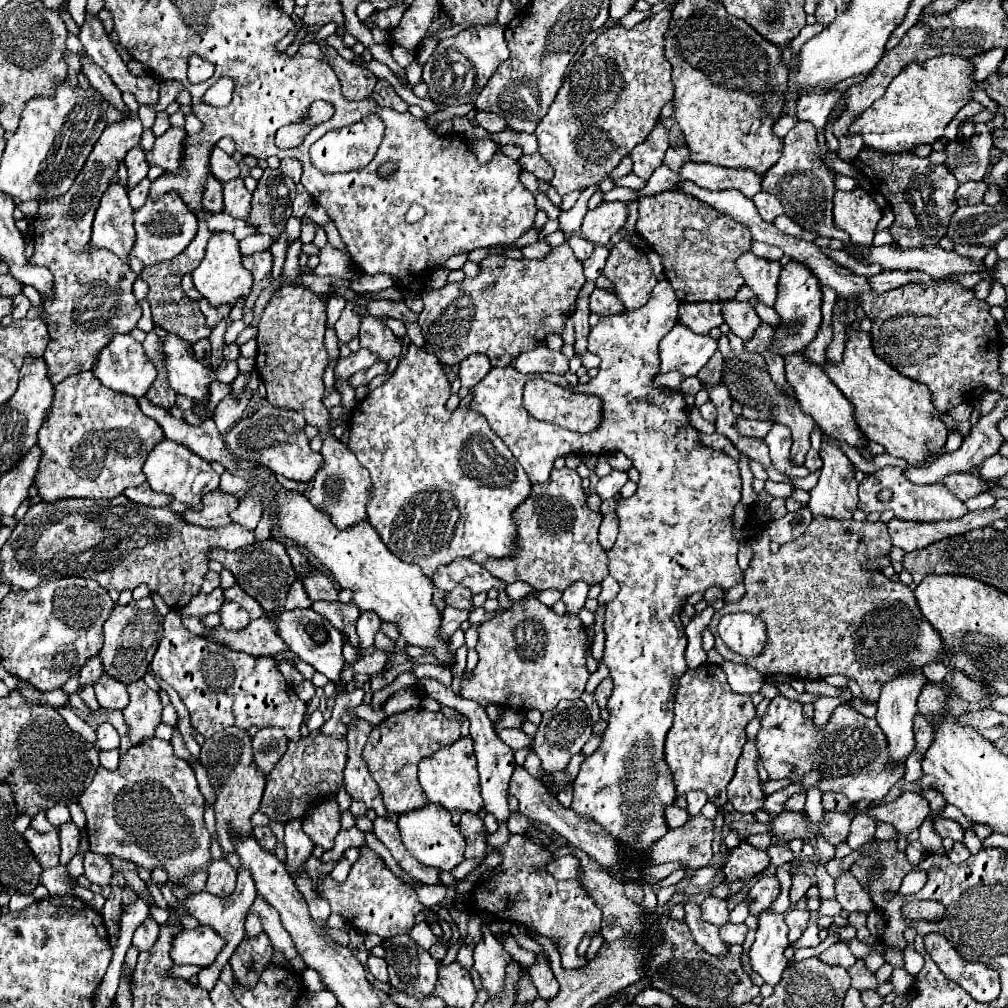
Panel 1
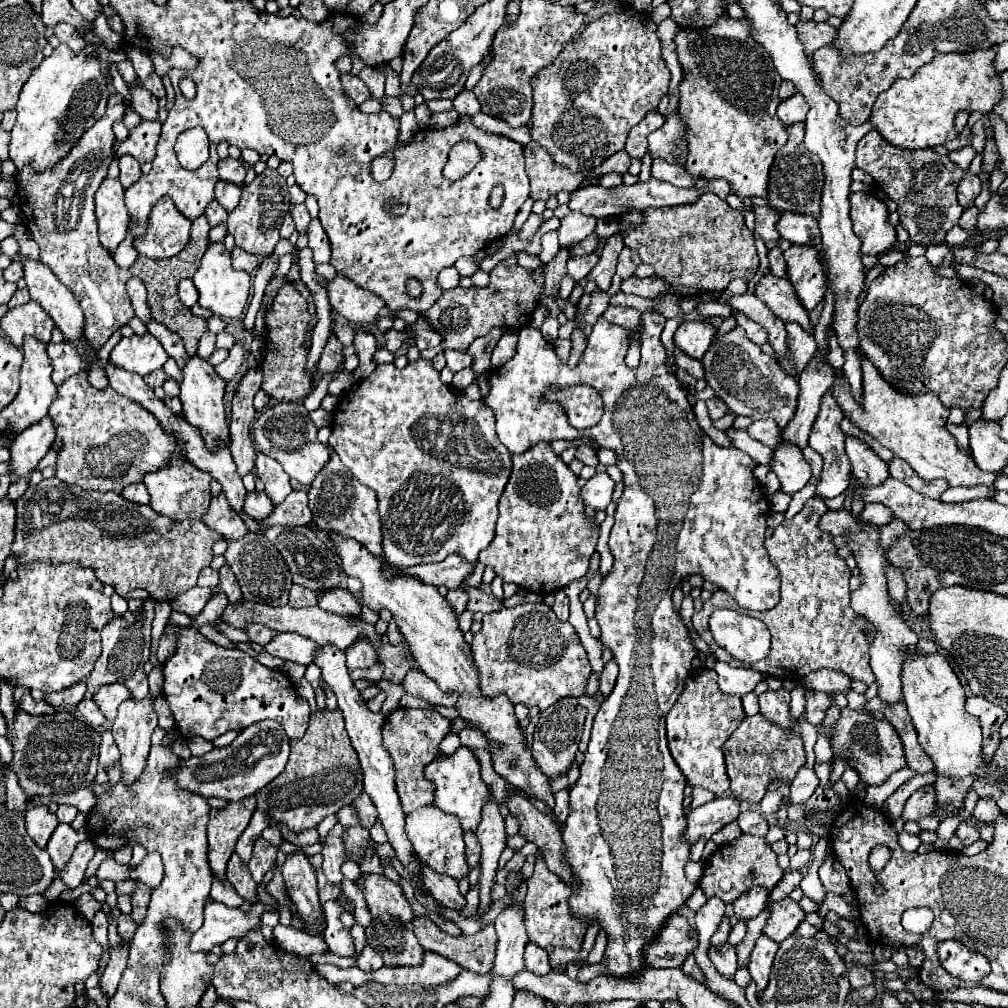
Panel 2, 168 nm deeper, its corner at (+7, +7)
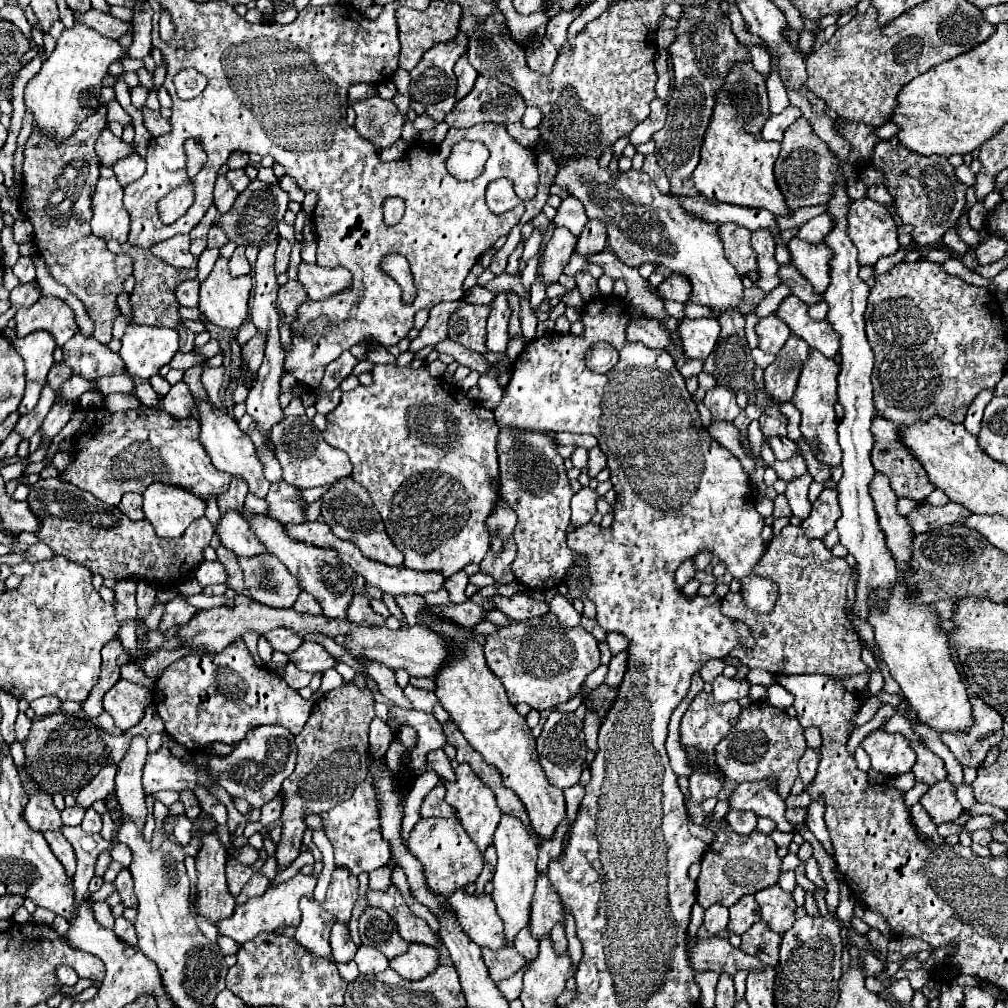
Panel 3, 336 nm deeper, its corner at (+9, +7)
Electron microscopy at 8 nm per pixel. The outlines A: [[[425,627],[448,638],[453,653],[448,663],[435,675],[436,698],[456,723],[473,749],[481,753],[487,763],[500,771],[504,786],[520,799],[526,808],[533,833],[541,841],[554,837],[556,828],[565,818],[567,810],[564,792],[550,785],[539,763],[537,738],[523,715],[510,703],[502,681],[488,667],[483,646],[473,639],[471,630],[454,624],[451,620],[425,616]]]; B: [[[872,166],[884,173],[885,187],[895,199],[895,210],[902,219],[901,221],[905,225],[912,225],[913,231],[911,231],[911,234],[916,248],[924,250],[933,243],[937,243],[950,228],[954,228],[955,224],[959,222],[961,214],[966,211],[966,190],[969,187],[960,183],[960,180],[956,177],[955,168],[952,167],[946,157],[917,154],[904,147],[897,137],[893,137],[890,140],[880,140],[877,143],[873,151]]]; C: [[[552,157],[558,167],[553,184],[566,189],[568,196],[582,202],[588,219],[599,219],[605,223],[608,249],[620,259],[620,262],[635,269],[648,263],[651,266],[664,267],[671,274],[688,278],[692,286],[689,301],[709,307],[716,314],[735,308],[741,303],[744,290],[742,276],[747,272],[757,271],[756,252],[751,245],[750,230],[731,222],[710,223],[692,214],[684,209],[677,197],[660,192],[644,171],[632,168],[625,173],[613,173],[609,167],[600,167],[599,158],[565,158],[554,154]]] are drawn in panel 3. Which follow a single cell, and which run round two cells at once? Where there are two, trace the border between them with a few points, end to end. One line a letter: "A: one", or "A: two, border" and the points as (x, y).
A: one
B: one
C: two, border (720, 224), (717, 230), (724, 256), (741, 276)

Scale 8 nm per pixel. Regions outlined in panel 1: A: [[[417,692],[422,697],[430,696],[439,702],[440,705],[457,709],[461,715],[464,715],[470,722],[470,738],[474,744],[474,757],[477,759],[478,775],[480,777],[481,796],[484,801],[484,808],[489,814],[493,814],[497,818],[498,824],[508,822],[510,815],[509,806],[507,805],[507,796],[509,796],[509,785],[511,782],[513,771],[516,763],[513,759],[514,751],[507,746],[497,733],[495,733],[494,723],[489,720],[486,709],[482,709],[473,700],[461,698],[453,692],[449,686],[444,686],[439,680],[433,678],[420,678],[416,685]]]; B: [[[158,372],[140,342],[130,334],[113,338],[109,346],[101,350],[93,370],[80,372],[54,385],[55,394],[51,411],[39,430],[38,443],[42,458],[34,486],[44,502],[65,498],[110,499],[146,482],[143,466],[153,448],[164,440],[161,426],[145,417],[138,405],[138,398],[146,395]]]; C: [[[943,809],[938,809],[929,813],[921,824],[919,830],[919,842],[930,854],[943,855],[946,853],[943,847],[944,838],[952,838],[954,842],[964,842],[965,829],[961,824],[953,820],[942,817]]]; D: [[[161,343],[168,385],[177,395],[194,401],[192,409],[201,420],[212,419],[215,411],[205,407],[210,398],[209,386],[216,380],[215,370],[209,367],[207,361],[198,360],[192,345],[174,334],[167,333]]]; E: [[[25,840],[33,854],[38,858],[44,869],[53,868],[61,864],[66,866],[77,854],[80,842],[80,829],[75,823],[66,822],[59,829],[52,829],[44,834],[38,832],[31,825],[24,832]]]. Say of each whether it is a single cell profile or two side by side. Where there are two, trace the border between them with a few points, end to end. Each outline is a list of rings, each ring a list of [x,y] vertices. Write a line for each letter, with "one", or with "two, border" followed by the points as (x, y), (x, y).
A: one
B: two, border (91, 371), (111, 389), (129, 393), (137, 399)
C: two, border (941, 817), (933, 823), (933, 826), (943, 838)
D: one
E: two, border (59, 829), (59, 846), (59, 863)

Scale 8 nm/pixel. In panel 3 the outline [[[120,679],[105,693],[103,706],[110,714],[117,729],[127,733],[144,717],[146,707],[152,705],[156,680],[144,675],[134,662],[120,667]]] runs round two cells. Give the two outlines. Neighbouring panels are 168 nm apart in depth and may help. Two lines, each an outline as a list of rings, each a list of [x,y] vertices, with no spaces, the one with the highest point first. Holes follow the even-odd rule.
[[[134,662],[125,663],[120,667],[120,678],[126,679],[126,681],[132,681],[133,683],[138,683],[138,685],[144,685],[149,689],[154,689],[156,680],[150,679],[144,675],[144,671],[138,667]]]
[[[120,678],[116,685],[105,693],[103,706],[105,712],[113,717],[117,729],[127,733],[140,723],[146,707],[152,705],[153,699],[152,689]]]

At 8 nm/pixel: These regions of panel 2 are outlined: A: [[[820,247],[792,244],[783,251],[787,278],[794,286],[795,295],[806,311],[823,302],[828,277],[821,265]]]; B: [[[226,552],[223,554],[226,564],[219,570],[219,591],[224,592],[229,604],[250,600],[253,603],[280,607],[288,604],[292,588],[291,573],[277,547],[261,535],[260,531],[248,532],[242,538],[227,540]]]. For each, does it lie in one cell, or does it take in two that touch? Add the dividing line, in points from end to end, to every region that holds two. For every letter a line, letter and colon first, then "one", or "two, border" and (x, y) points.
A: one
B: two, border (226, 564), (233, 572), (243, 599)

